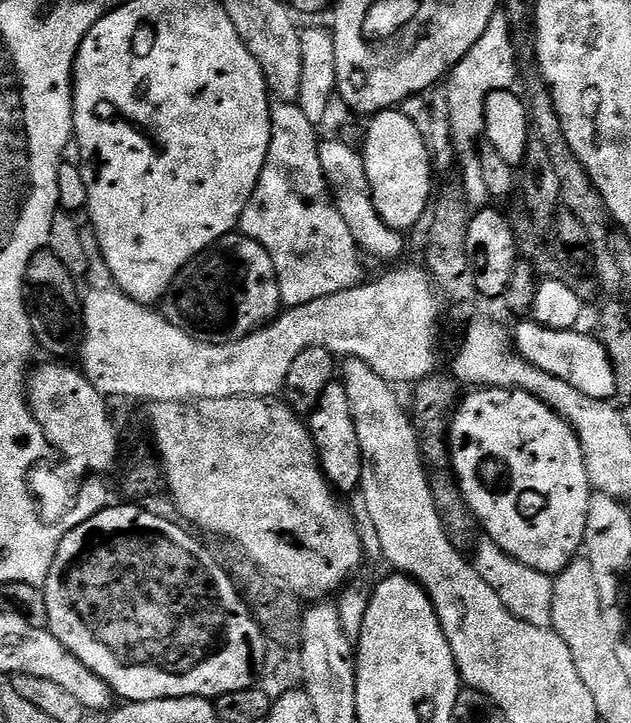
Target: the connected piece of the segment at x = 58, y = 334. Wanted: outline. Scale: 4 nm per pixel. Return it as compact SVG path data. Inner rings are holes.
M42 251L34 254L34 258L30 258L30 266L26 270L26 288L30 293L30 299L27 301L28 317L32 323L32 335L35 343L40 344L49 352L52 358L68 358L68 355L75 353L78 348L77 341L82 336L82 292L76 289L78 284L77 277L70 274L70 270L66 270L66 266L62 266L61 260L54 258L54 254L50 251Z

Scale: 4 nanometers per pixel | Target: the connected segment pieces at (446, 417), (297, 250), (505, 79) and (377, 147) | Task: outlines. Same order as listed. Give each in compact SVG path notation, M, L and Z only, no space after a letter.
M433 374L415 385L416 393L410 400L412 425L418 434L418 450L422 454L424 469L430 482L430 490L434 494L434 502L438 506L438 518L442 518L442 526L446 530L446 538L457 550L465 554L475 549L482 536L480 522L474 510L466 502L452 469L452 450L448 446L448 438L452 430L452 413L462 396L462 388L455 376L451 374Z
M298 110L284 111L288 112L273 111L270 150L266 154L258 186L242 214L238 228L243 235L254 238L254 242L258 242L270 254L280 283L281 305L295 306L314 298L326 298L342 290L350 290L361 283L365 276L364 264L360 261L361 250L354 234L350 234L350 226L346 226L346 218L342 218L334 203L332 191L324 177L320 157L322 140L316 137L317 125L312 124L310 118Z
M498 10L490 18L485 33L473 48L452 67L446 77L446 95L450 110L450 134L455 155L463 164L460 178L464 189L464 199L469 209L479 210L489 207L492 195L484 180L478 145L481 143L486 126L486 98L495 92L507 92L518 84L518 61L516 59L516 42L514 26L508 21L508 13Z
M400 110L376 113L371 117L367 130L368 137L362 155L374 206L386 226L390 226L395 232L407 233L416 225L418 218L422 218L434 196L434 161L430 155L428 141L422 138L418 126L414 126L414 122L410 122L410 118L406 118Z

